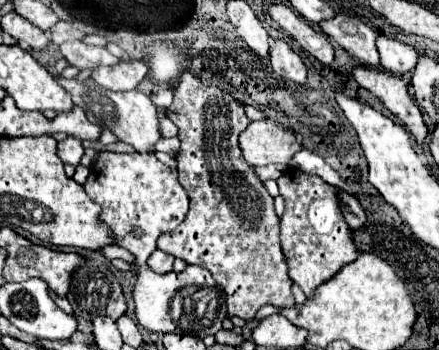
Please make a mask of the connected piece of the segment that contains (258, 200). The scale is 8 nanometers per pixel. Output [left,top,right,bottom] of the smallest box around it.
[157,73,295,321]

